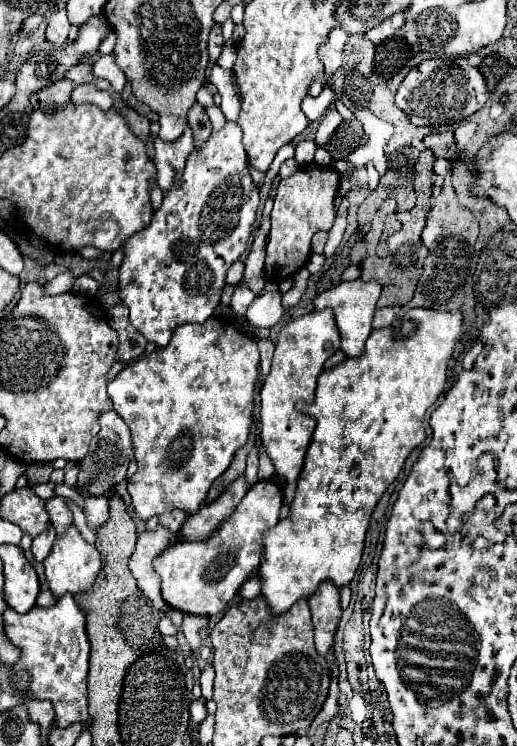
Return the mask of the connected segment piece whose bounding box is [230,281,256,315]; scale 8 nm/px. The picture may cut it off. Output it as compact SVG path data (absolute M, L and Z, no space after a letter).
M240 281L236 287L234 287L234 295L232 295L232 309L236 311L236 315L244 315L246 313L246 307L254 301L254 293L252 293L252 289L244 283L244 281Z

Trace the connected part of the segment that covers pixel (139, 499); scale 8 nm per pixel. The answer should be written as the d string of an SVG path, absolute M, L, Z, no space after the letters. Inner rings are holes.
M210 317L202 325L178 325L166 347L156 347L152 353L128 363L116 379L108 383L114 411L130 427L136 449L138 471L128 483L134 515L148 521L170 509L182 509L188 515L200 509L214 479L228 469L234 453L248 441L258 375L260 355L256 341L242 335L236 327L228 327L222 319Z

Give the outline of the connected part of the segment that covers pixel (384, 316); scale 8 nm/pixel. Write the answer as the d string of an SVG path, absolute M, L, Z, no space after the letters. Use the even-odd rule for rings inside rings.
M382 307L374 313L374 321L372 321L372 327L374 329L380 329L380 327L388 327L392 321L394 321L394 309L392 307Z

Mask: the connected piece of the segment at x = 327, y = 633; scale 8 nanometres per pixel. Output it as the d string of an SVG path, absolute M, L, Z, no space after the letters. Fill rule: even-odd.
M326 581L320 585L318 593L308 599L308 605L312 611L316 649L322 657L326 657L334 645L334 633L342 617L340 593L330 581Z

